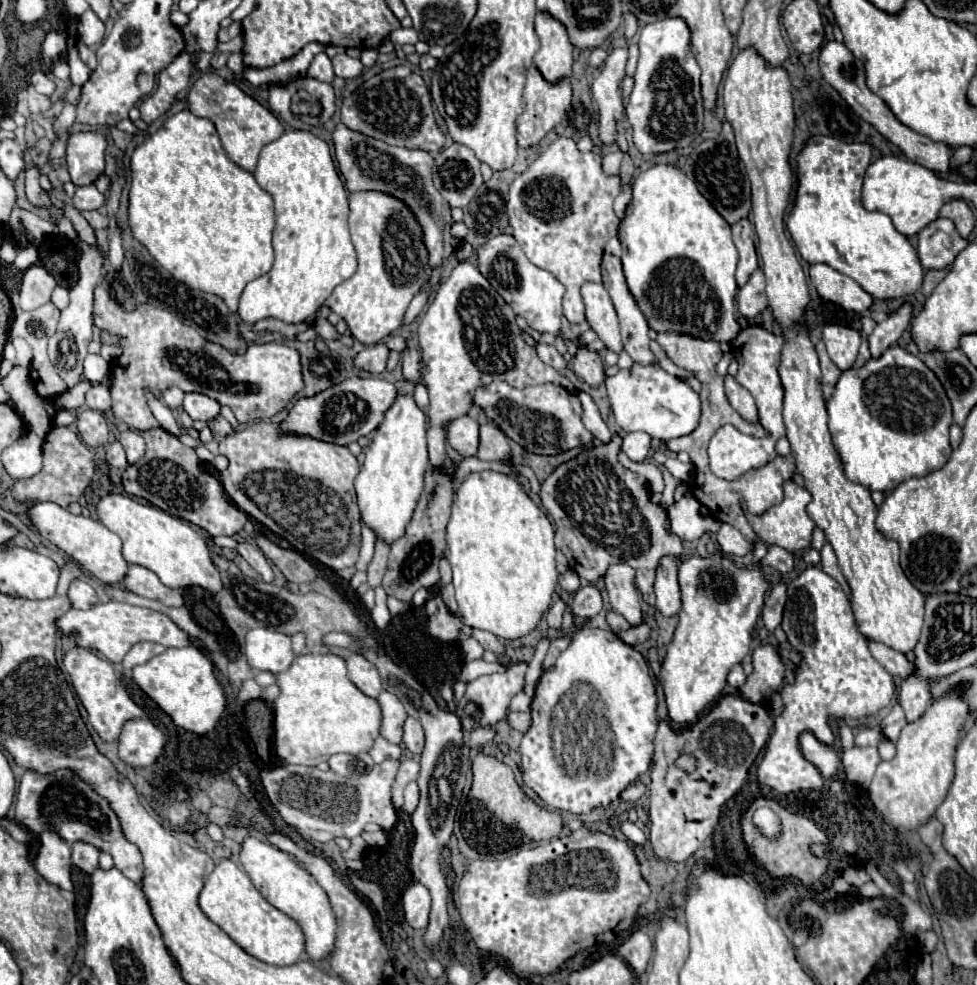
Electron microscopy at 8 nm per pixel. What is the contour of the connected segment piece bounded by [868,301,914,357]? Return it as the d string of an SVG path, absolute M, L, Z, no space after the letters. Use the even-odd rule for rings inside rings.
M906 301L898 307L898 311L890 313L886 317L886 321L876 325L872 335L868 337L872 357L878 357L884 349L888 349L892 343L896 343L902 337L904 329L908 327L908 323L912 319L912 307L914 307L912 301Z

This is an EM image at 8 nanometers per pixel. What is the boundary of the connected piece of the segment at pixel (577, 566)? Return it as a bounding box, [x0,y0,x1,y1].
[540,435,682,605]

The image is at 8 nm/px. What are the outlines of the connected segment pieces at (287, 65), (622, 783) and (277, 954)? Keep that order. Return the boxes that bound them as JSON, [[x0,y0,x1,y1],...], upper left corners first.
[[244,43,324,85],[520,627,656,813],[200,859,304,965]]

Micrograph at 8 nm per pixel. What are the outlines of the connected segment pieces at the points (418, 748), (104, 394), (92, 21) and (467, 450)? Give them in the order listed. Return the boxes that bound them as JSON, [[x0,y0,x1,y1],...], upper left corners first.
[[404,717,424,755],[86,385,110,411],[78,9,104,45],[446,415,478,457]]

